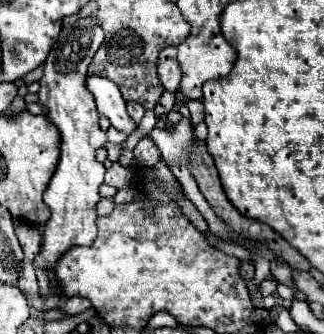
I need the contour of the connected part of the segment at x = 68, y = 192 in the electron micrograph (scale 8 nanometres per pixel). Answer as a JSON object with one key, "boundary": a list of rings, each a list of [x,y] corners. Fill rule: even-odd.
{"boundary":[[[93,17],[79,19],[75,25],[67,25],[67,43],[57,43],[47,61],[45,61],[45,75],[39,81],[39,103],[49,107],[49,121],[61,131],[61,159],[59,167],[43,193],[43,201],[51,209],[51,217],[43,229],[43,243],[41,251],[33,261],[33,267],[41,267],[45,271],[55,269],[57,261],[63,257],[65,251],[77,245],[89,247],[97,237],[97,203],[101,199],[99,187],[103,183],[105,167],[97,161],[97,149],[107,147],[108,158],[118,161],[122,144],[109,142],[105,131],[99,127],[99,113],[93,101],[93,95],[85,87],[87,67],[103,43],[103,29]]]}

